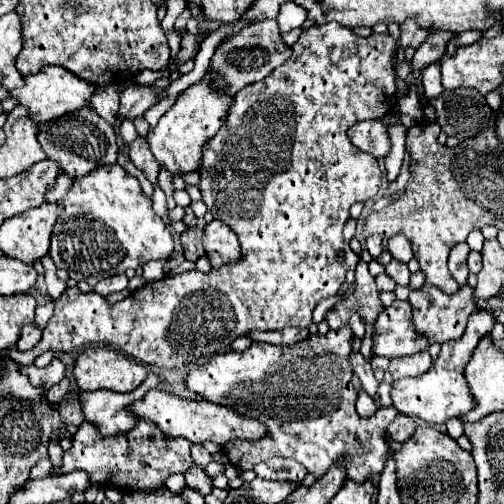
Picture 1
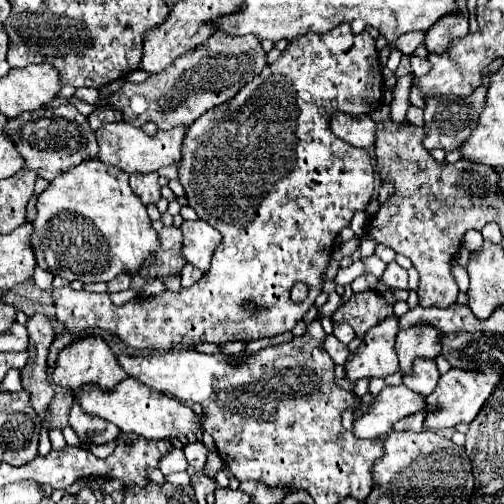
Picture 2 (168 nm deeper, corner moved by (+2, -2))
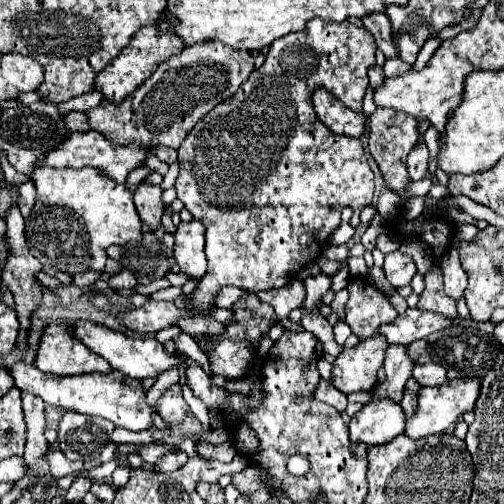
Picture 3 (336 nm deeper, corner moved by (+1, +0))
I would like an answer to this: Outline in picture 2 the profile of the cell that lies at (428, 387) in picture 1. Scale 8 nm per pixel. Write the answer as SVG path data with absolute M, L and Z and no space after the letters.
M404 384L386 386L368 406L368 410L354 420L352 434L356 438L376 440L392 430L392 426L408 416L426 410L424 396L408 390Z

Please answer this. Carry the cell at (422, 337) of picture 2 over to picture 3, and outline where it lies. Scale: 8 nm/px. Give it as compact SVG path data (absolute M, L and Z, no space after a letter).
M391 344L387 348L385 354L385 382L377 384L373 398L393 398L393 400L401 400L403 390L405 390L405 382L409 380L411 372L415 368L415 362L409 358L407 354L407 346L403 344Z

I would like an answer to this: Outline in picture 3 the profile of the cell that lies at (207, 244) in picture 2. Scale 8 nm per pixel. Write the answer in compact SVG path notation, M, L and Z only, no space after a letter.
M199 220L181 222L175 232L173 256L187 276L201 278L207 272L205 260L205 226Z

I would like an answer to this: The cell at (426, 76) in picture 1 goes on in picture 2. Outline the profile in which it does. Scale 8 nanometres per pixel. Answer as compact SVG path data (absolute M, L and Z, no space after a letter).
M412 54L410 56L410 62L412 62L412 72L416 74L416 78L428 74L428 70L430 70L430 62L428 60L422 60L422 58L418 58L418 56Z

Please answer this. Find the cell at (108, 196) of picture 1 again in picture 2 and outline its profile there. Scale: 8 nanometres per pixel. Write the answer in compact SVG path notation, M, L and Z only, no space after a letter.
M84 160L84 164L68 168L68 172L62 172L56 180L52 180L38 196L36 218L32 220L32 250L36 264L54 276L62 276L70 282L82 280L86 284L110 282L122 270L136 272L136 268L140 268L142 262L160 248L160 242L158 234L152 230L146 206L130 190L128 178L130 176L118 168L106 166L98 160Z

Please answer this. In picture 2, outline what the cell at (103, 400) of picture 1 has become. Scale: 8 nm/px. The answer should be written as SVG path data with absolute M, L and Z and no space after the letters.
M78 404L72 406L68 424L70 424L70 428L78 434L80 442L86 446L84 450L88 450L88 446L106 444L106 442L114 440L114 438L118 436L118 432L120 432L114 424L82 412L82 408L80 408Z

